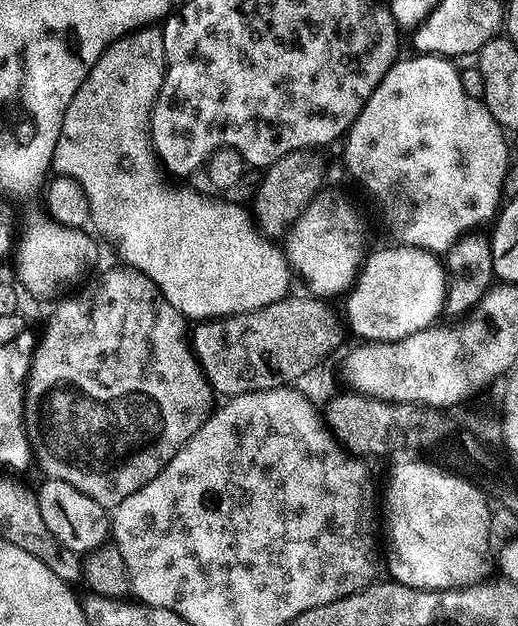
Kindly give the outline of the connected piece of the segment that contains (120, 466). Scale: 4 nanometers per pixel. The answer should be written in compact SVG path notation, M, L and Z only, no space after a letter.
M121 266L112 268L93 288L72 296L69 300L61 299L44 334L40 334L34 353L32 365L28 368L28 383L24 389L24 425L28 428L28 439L34 442L34 458L45 473L45 477L70 482L78 490L94 498L99 504L111 510L122 502L122 498L130 498L134 490L138 490L146 482L153 480L162 469L168 465L170 458L178 454L181 446L196 433L202 426L204 419L213 411L214 391L204 376L203 370L193 352L189 335L184 332L185 317L180 315L170 302L154 286L146 274L142 274L137 268Z

